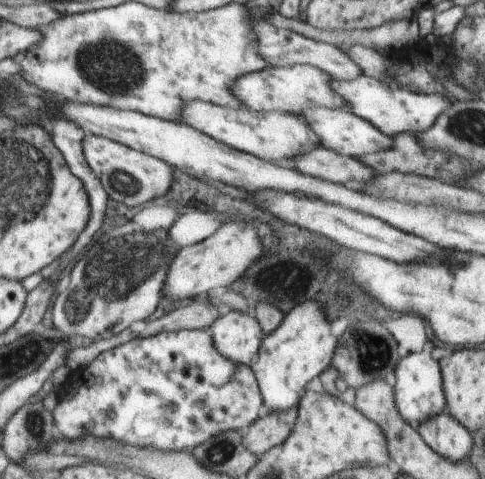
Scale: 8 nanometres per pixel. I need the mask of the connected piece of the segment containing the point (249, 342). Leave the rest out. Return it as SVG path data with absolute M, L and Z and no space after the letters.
M231 310L219 316L208 329L215 347L227 359L250 365L262 342L262 326L258 318Z

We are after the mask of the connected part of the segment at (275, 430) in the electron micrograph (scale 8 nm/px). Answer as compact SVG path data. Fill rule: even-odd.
M298 407L272 411L258 418L244 433L243 443L252 454L259 457L275 446L280 446L293 431Z

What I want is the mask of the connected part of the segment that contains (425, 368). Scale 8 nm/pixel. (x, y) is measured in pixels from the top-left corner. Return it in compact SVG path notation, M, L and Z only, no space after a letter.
M426 342L422 352L408 353L401 357L397 362L395 378L391 384L398 410L403 419L413 427L444 411L447 399L444 398L444 378L440 376L438 362L432 358L432 342Z

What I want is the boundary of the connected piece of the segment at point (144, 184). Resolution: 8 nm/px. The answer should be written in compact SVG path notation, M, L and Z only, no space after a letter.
M85 136L83 151L89 167L94 171L98 179L102 181L110 198L122 204L130 206L148 205L148 200L154 200L164 196L174 180L174 172L166 161L158 157L152 158L145 151L136 152L136 149L126 146L124 143L103 136Z

